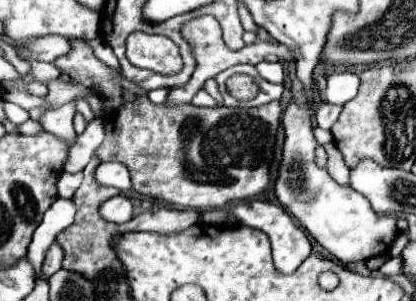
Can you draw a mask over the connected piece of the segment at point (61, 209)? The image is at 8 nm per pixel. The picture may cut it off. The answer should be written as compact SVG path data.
M60 197L44 213L44 219L38 225L38 229L34 231L34 239L28 247L28 261L32 263L34 269L42 267L46 249L54 243L56 235L60 231L64 231L70 223L74 223L74 213L76 213L76 207L74 207L72 199L60 199Z

